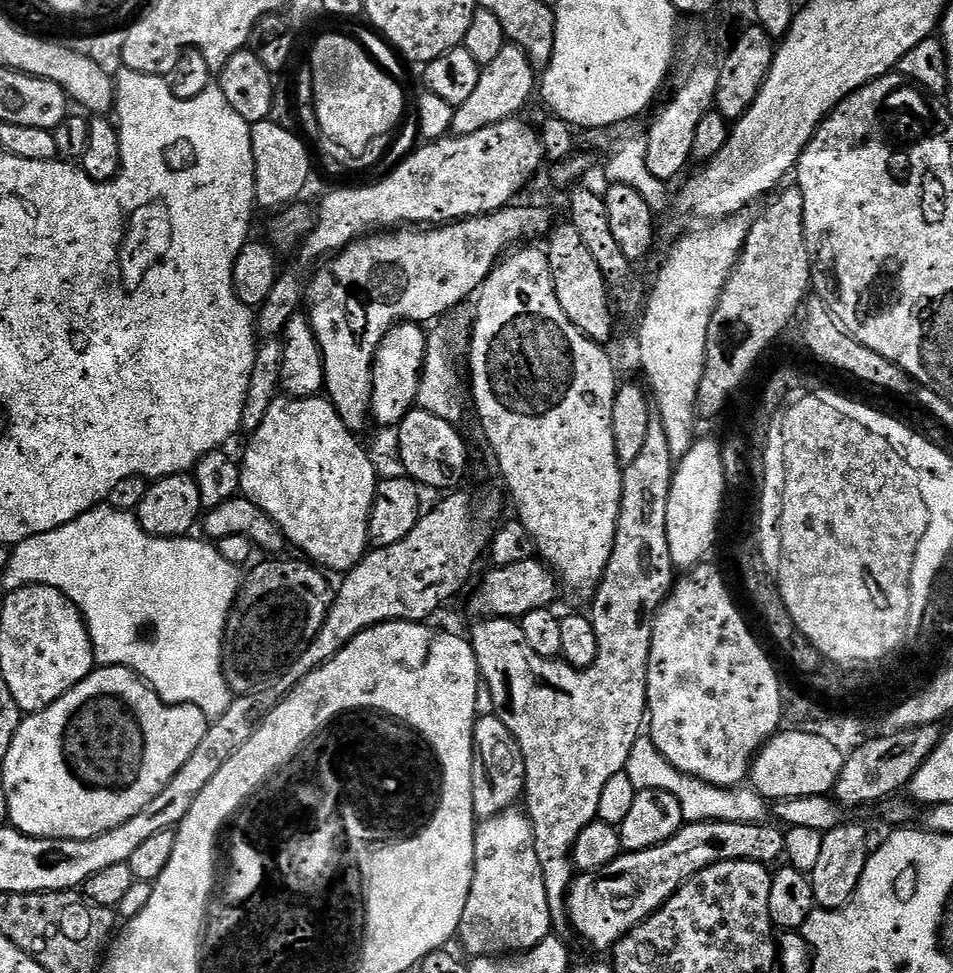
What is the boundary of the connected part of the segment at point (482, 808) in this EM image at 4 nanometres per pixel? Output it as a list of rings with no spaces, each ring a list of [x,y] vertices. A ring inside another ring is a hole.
[[[496,715],[482,716],[473,726],[473,786],[474,786],[474,810],[481,821],[489,820],[491,816],[499,812],[507,812],[513,807],[515,800],[519,801],[524,795],[524,779],[526,778],[526,766],[522,758],[522,750],[518,742],[506,730],[506,726]]]

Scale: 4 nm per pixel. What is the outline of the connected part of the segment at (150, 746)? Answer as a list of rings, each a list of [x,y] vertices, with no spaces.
[[[97,667],[85,680],[78,682],[78,686],[70,689],[65,696],[58,698],[50,706],[43,708],[41,712],[25,715],[21,719],[18,730],[10,742],[10,750],[2,761],[2,768],[4,768],[2,785],[5,788],[6,806],[8,807],[7,823],[11,827],[17,828],[22,834],[37,836],[43,840],[89,840],[95,836],[106,834],[110,830],[122,826],[122,822],[130,822],[130,818],[134,818],[134,814],[138,814],[138,810],[146,810],[146,806],[150,806],[150,802],[154,802],[154,798],[158,798],[158,794],[162,794],[162,790],[166,790],[166,786],[170,786],[174,774],[178,774],[178,770],[182,770],[182,766],[186,766],[190,754],[194,754],[198,742],[202,742],[209,723],[208,716],[202,714],[202,710],[198,710],[198,706],[167,704],[156,693],[156,689],[145,684],[131,668]]]

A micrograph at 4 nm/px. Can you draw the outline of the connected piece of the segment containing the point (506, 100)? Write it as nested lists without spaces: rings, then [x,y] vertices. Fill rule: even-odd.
[[[511,42],[504,45],[494,62],[483,65],[478,78],[478,86],[455,108],[451,131],[457,136],[474,134],[478,130],[486,130],[486,126],[494,126],[503,120],[511,120],[521,115],[520,111],[528,104],[532,92],[538,88],[538,72],[526,58],[519,46]]]

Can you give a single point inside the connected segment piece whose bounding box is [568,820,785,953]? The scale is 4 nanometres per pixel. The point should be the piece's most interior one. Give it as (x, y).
(604, 905)

